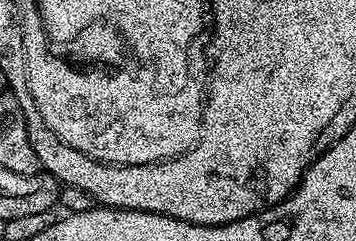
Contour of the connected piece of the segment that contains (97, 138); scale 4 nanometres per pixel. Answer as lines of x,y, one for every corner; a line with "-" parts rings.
20,26
25,49
25,75
41,119
71,148
94,158
96,162
110,162
116,166
138,166
178,158
183,151
192,150
201,135
201,113
205,110
207,93
207,59
205,53
191,40
174,40
172,44
152,42
148,50
137,58
134,70
116,68
113,90
97,90
93,78
84,78
73,66
68,66
51,51
45,26

